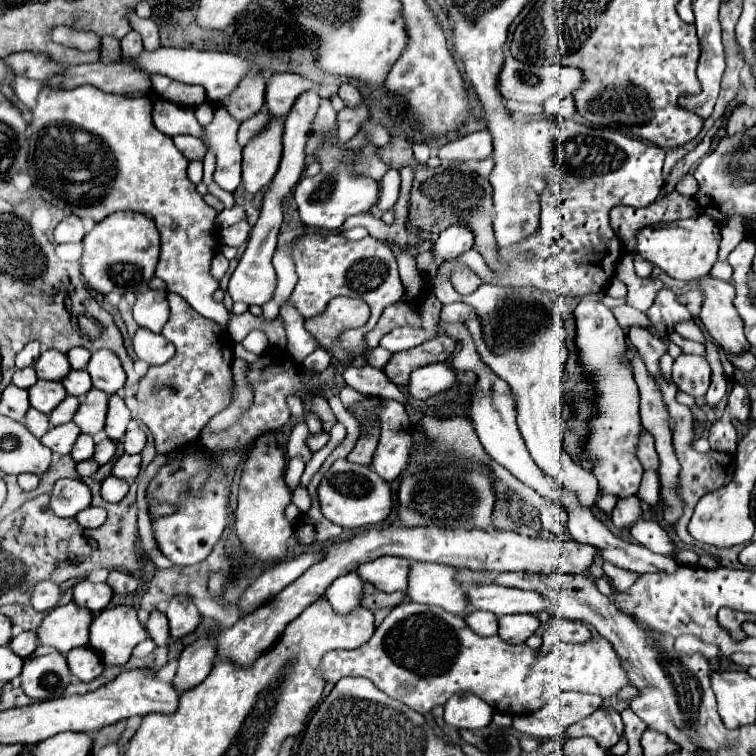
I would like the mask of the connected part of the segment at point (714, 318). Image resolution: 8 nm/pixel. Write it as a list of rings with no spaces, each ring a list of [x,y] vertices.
[[[707,277],[701,281],[701,291],[705,295],[701,309],[701,323],[707,333],[723,347],[729,355],[741,355],[749,351],[749,341],[743,333],[743,323],[733,307],[733,285]]]

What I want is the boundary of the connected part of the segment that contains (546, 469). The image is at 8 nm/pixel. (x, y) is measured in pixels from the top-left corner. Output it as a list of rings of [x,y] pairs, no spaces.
[[[469,319],[465,322],[466,327],[469,329],[473,341],[476,345],[481,359],[501,377],[509,383],[513,395],[515,395],[515,403],[517,403],[517,427],[525,439],[525,445],[529,449],[529,455],[535,459],[537,467],[551,479],[555,479],[565,491],[571,491],[577,495],[581,507],[593,507],[595,499],[597,499],[597,479],[591,475],[589,469],[581,467],[579,463],[573,461],[573,457],[567,453],[567,447],[565,445],[575,445],[575,435],[573,435],[573,423],[575,419],[571,421],[563,421],[559,417],[559,401],[563,397],[563,387],[561,387],[561,379],[563,379],[563,367],[565,367],[565,359],[567,359],[567,347],[565,347],[565,329],[561,325],[555,325],[553,329],[549,329],[547,333],[543,333],[535,343],[531,343],[529,347],[525,349],[513,349],[509,351],[507,355],[493,355],[486,346],[483,334],[481,330],[481,324],[478,319]]]

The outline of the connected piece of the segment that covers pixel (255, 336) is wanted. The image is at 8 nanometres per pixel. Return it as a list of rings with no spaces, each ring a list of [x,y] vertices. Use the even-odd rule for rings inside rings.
[[[251,331],[245,339],[243,339],[243,347],[251,353],[257,353],[261,355],[263,351],[267,351],[269,347],[269,339],[265,339],[265,333],[263,331]]]

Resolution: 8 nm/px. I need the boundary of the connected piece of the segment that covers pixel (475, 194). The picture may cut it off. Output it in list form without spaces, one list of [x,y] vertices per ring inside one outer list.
[[[419,165],[411,189],[409,223],[419,231],[427,231],[435,235],[451,227],[451,223],[465,223],[465,227],[469,227],[475,235],[475,251],[483,255],[485,263],[495,273],[503,273],[507,265],[499,259],[497,243],[493,237],[493,199],[491,197],[493,197],[491,183],[473,171],[461,171],[459,167],[429,169],[425,165]]]

